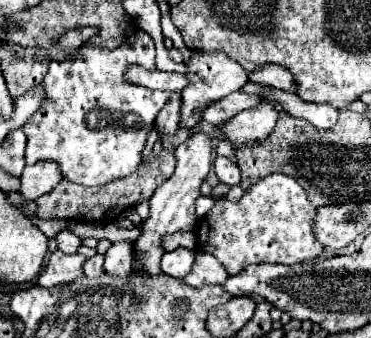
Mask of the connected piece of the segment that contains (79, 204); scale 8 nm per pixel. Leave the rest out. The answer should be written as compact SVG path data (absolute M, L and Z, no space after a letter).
M162 149L162 153L158 157L156 155L152 157L150 165L142 163L136 173L132 173L120 181L112 181L104 189L102 187L84 187L84 185L76 185L76 183L58 183L54 187L54 191L36 199L38 217L40 219L74 219L74 221L84 221L84 223L106 223L106 225L114 223L120 213L132 209L140 201L148 201L152 197L154 189L158 185L162 185L168 175L174 173L174 165L176 165L174 151Z

